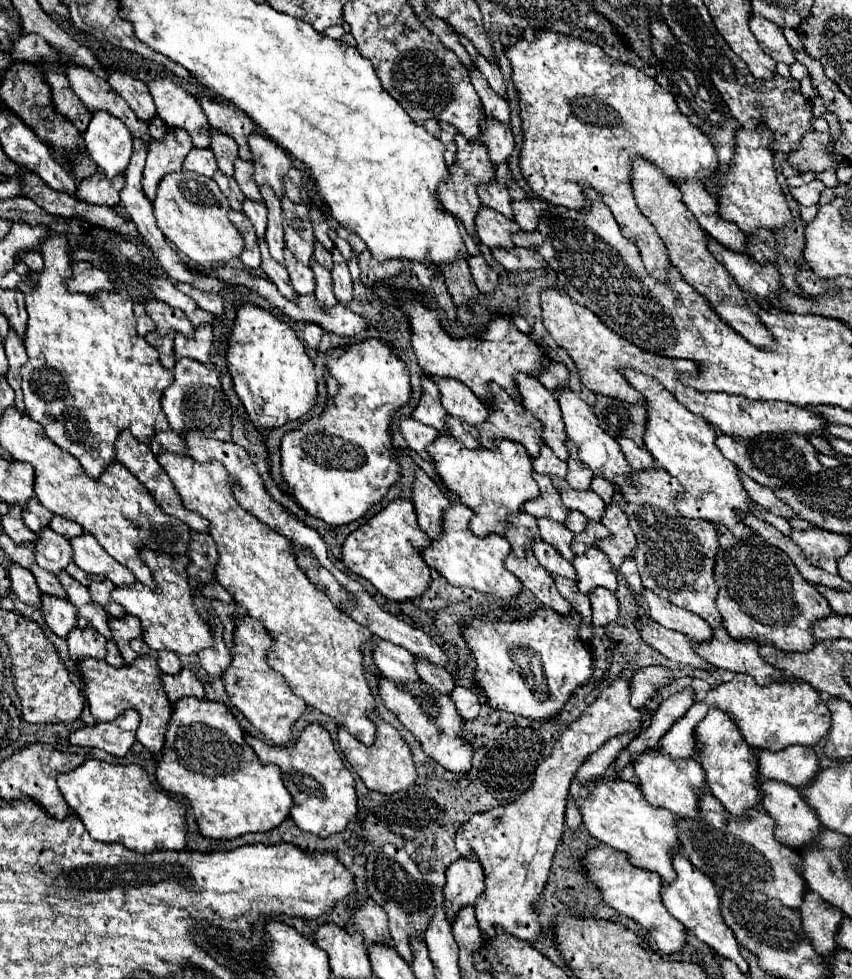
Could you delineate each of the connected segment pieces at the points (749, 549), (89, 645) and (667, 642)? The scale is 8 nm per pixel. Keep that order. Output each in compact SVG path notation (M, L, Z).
M717 525L719 531L719 549L717 549L717 563L715 563L715 581L719 583L717 591L717 609L723 617L725 629L733 639L753 639L765 645L773 645L781 651L791 651L791 647L799 647L799 651L805 651L815 643L811 633L811 623L817 619L823 619L825 615L833 613L827 599L809 583L805 581L799 571L793 567L791 559L777 547L761 541L755 535L735 537L727 527Z
M75 627L73 631L69 631L67 635L67 645L69 645L69 655L73 661L77 661L79 657L97 657L101 659L107 651L105 647L107 639L103 635L97 635L97 631L91 627L79 629Z
M639 615L635 619L635 625L637 625L637 631L639 635L643 637L643 641L657 649L659 653L663 653L667 659L673 659L677 663L683 663L683 665L691 665L691 667L699 667L699 669L707 669L707 671L713 671L713 667L709 663L705 663L691 647L691 641L677 633L677 631L671 631L667 627L661 627L659 623L653 623L651 619L645 619L645 615Z

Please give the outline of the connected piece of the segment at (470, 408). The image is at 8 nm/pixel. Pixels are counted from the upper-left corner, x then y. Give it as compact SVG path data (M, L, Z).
M437 377L431 379L435 381L441 395L441 405L449 415L457 415L459 419L465 419L465 423L469 425L485 421L485 415L489 411L485 411L485 403L481 403L473 395L473 391L469 391L469 387L465 387L455 379L437 379Z

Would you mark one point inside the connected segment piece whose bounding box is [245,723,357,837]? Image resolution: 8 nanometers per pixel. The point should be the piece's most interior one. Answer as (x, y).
(324, 801)

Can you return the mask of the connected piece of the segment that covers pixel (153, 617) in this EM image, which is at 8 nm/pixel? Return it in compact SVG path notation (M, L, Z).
M141 547L141 559L153 571L155 587L147 587L139 581L131 585L119 585L111 591L111 599L119 603L127 613L139 617L143 629L143 641L153 651L167 649L177 655L193 655L205 647L211 647L213 645L211 627L207 621L203 621L197 615L191 599L191 589L187 585L185 569L189 565L189 557L187 555L173 557L173 555L153 551L149 547Z

